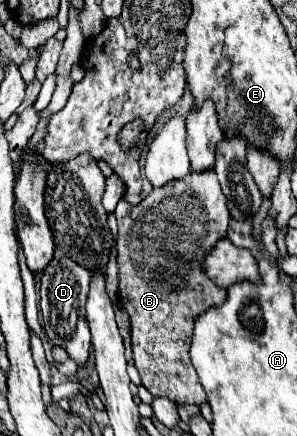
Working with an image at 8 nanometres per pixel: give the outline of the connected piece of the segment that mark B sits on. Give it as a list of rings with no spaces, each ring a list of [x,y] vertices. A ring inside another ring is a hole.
[[[215,170],[189,172],[187,176],[173,180],[171,184],[153,188],[151,194],[137,206],[121,200],[115,208],[115,218],[119,224],[119,302],[129,314],[133,362],[141,376],[141,382],[153,396],[165,396],[175,404],[199,406],[207,398],[189,360],[193,322],[201,312],[205,312],[213,304],[221,304],[225,298],[225,290],[207,280],[201,268],[203,256],[225,236],[229,224],[227,198],[221,192],[217,174]]]

